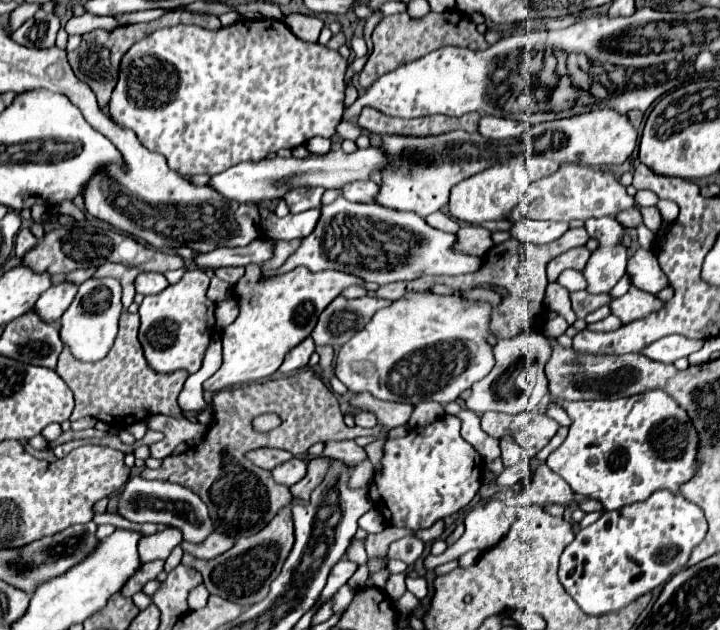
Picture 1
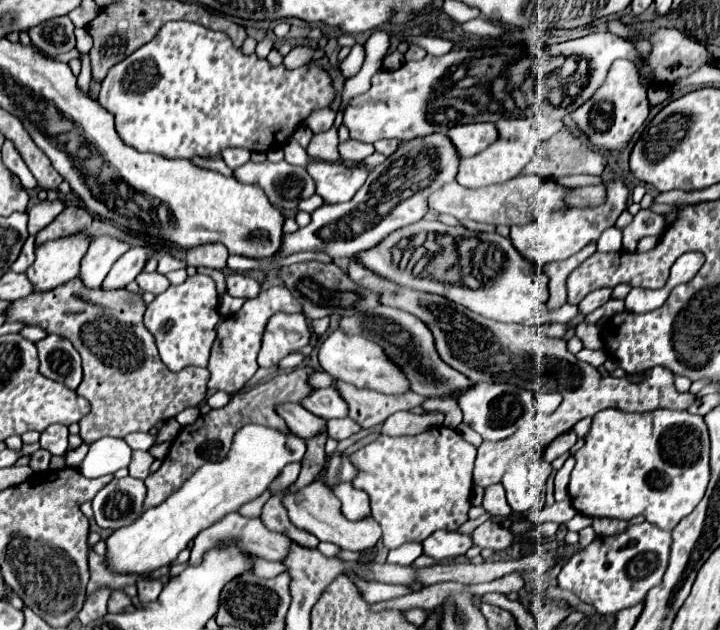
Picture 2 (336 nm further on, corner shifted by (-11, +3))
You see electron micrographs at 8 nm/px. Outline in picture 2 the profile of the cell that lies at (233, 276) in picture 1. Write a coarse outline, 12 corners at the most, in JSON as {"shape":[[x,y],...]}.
{"shape":[[232,271],[226,275],[232,297],[254,299],[260,283]]}

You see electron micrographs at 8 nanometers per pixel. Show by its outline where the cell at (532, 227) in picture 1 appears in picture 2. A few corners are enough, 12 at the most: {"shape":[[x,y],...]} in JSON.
{"shape":[[620,179],[598,207],[566,207],[510,227],[534,265],[568,259],[596,243],[626,209]]}

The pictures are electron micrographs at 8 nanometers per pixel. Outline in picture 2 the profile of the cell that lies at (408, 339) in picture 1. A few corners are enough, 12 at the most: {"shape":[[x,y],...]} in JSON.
{"shape":[[340,327],[318,363],[354,387],[400,395],[408,379],[376,343]]}

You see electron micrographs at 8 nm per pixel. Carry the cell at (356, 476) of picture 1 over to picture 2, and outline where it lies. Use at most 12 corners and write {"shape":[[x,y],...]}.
{"shape":[[332,387],[314,389],[300,405],[322,419],[348,415]]}

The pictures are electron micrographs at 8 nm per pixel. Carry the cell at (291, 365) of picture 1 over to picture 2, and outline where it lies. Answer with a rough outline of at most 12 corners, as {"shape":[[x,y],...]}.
{"shape":[[302,313],[272,315],[258,365],[276,367],[290,351],[308,345]]}

